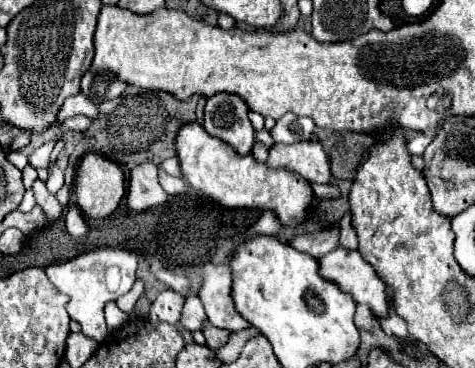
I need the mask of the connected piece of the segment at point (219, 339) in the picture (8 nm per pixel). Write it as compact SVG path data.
M203 322L201 332L203 332L205 340L207 340L207 346L213 348L213 350L225 346L225 344L229 342L229 336L231 336L231 332L225 332L225 330L221 330L221 328L213 328L209 322Z

